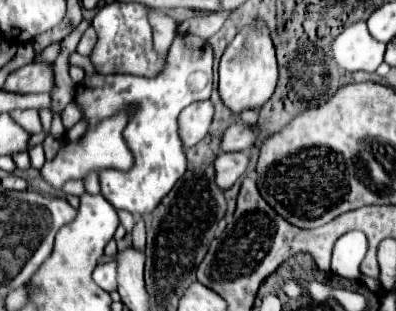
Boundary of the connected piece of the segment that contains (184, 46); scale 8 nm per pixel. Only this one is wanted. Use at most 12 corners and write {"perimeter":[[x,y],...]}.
{"perimeter":[[177,36],[155,78],[85,76],[89,126],[129,104],[129,172],[101,194],[151,214],[187,170],[179,114],[213,90],[213,50]]}

